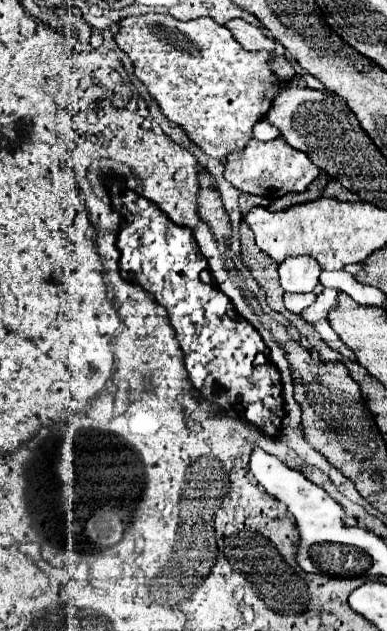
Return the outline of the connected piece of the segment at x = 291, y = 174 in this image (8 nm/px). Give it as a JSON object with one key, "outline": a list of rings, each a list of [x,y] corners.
{"outline":[[[276,137],[268,143],[260,143],[256,139],[250,139],[246,149],[234,151],[226,157],[226,171],[224,177],[242,193],[252,193],[252,195],[264,195],[268,199],[282,197],[292,191],[304,191],[316,177],[318,177],[318,167],[308,159],[306,153],[292,149],[282,137]]]}

